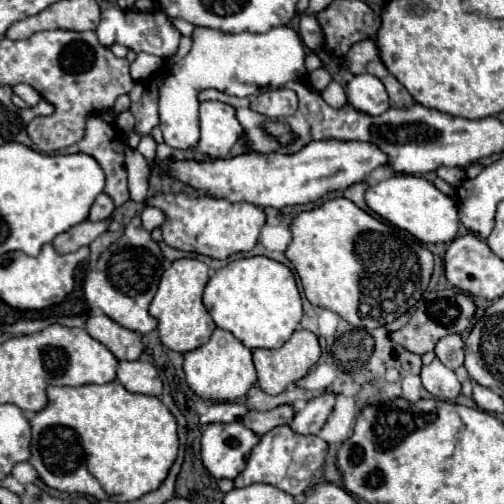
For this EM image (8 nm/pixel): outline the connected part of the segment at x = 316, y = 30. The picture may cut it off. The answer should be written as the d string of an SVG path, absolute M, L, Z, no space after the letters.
M301 14L299 34L301 34L307 48L317 50L317 52L321 50L321 26L317 24L315 14Z

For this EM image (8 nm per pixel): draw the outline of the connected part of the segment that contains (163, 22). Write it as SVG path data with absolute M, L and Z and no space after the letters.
M109 6L107 10L103 10L101 14L101 24L97 26L97 36L99 42L103 46L111 46L115 42L131 48L133 52L147 52L159 58L169 58L177 52L179 48L179 38L181 34L175 30L175 26L169 22L169 18L159 12L159 10L151 10L151 12L129 12L129 10L121 10L115 6Z

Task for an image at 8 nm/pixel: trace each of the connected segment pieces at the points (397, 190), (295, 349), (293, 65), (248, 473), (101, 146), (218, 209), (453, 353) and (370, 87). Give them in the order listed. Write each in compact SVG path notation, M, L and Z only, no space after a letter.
M397 174L385 182L369 186L365 192L367 206L377 212L381 218L389 220L397 228L411 232L415 238L427 244L445 242L449 244L459 230L459 216L457 216L457 202L435 188L433 182L425 180L423 176L413 174Z
M295 330L293 336L277 350L253 350L253 362L259 376L257 384L267 394L279 394L291 382L301 380L307 374L307 370L319 360L319 356L321 356L321 348L319 348L317 336L309 330Z
M197 26L193 32L191 52L173 62L167 74L159 78L157 92L163 140L173 148L191 148L197 144L199 92L207 88L215 88L231 96L251 96L257 88L281 88L291 80L307 80L303 42L293 28L279 26L263 34L225 34L221 30Z
M287 424L281 428L273 428L265 436L261 436L259 444L251 450L247 458L247 468L235 478L235 488L245 488L255 482L271 484L275 488L281 488L283 492L299 498L307 492L307 488L313 484L311 476L323 468L325 456L327 456L327 444L319 436L301 436L293 432Z
M99 116L87 118L85 136L77 144L73 144L73 154L77 152L89 154L105 170L105 176L107 176L105 192L113 198L115 206L121 206L125 200L129 200L123 148L125 148L125 142L121 132L113 130L113 126L103 122Z
M157 194L147 200L149 206L157 206L165 212L167 222L163 228L163 240L177 250L197 252L211 258L229 258L237 252L249 252L259 240L259 232L265 226L263 208L249 202L229 202L211 196L185 196L185 194Z
M451 334L451 336L441 338L435 346L435 354L447 368L457 370L463 364L463 356L465 356L465 346L463 346L461 336Z
M353 76L347 84L347 100L359 112L377 116L389 108L385 86L375 76Z

